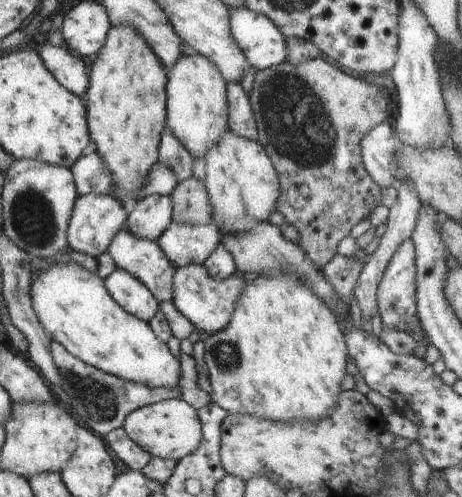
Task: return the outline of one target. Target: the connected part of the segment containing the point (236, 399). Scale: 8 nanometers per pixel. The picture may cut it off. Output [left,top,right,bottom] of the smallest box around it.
[204,272,347,424]

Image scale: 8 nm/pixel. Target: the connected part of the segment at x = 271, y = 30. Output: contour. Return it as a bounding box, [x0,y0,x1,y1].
[229,6,287,70]

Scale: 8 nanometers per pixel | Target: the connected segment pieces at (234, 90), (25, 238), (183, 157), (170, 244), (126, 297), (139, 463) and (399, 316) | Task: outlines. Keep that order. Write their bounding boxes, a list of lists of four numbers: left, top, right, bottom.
[[226,82,258,141],[3,159,79,260],[158,127,197,182],[156,222,221,268],[104,269,159,322],[105,427,153,471],[376,238,422,333]]

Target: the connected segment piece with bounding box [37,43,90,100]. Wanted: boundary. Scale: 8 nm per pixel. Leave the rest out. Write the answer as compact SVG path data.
M50 43L44 44L37 53L42 58L44 66L48 68L48 72L60 84L84 100L90 80L80 56L69 48L52 46Z

